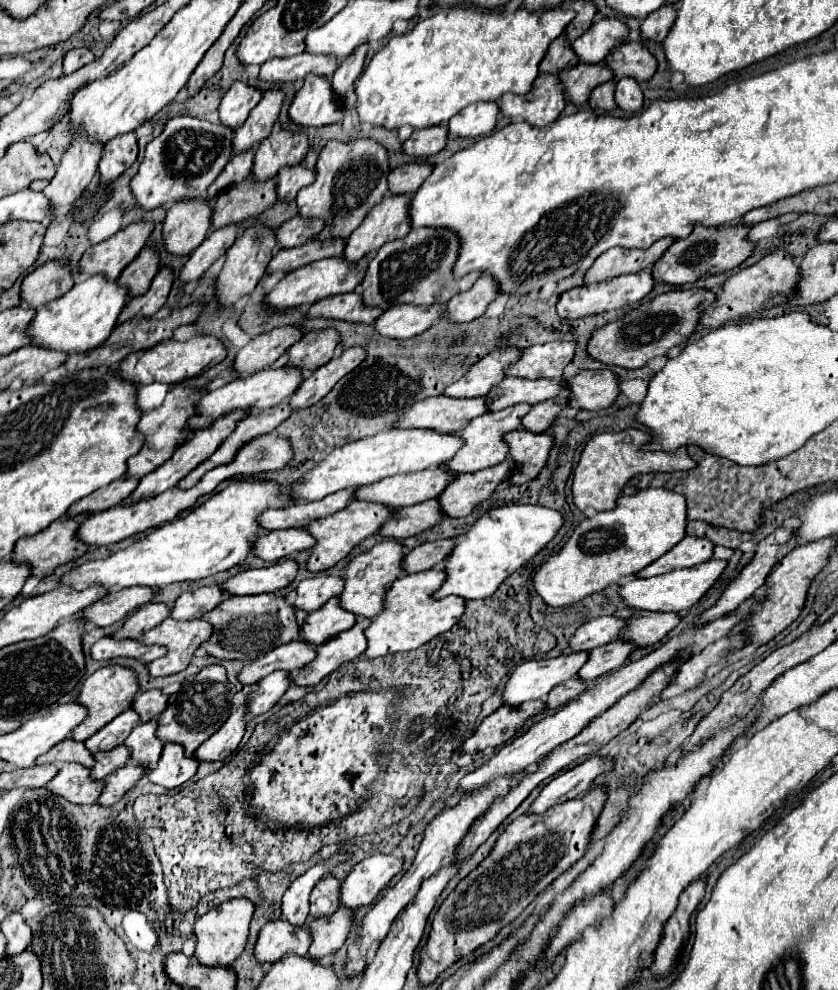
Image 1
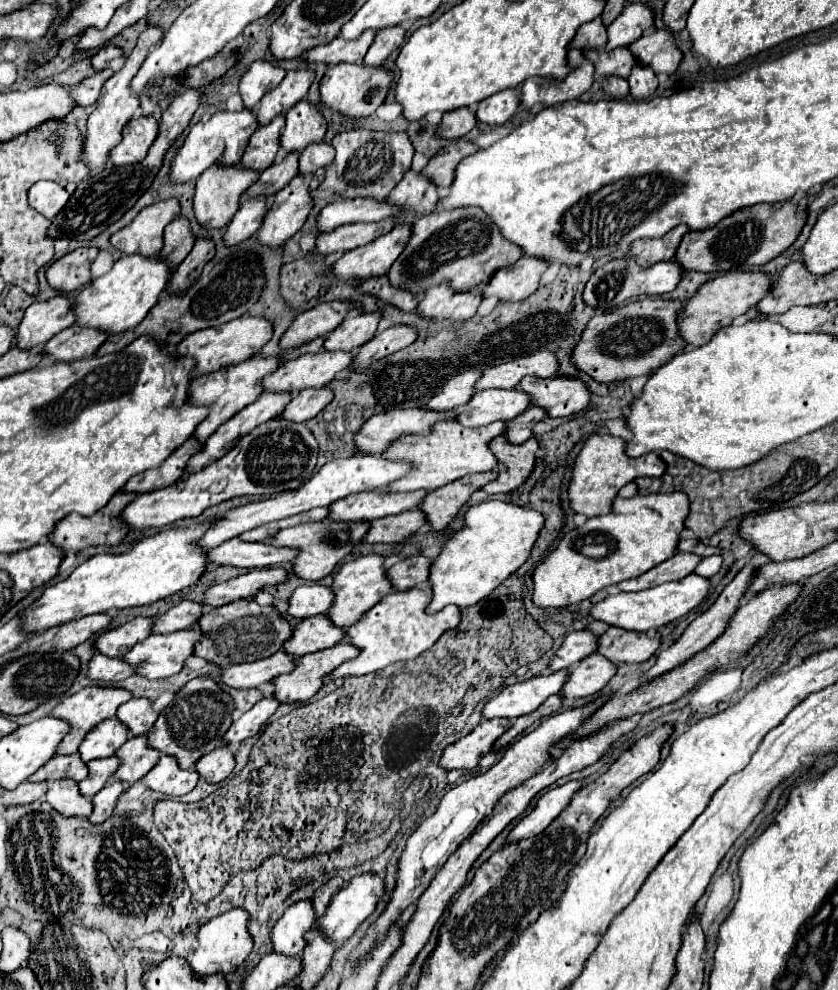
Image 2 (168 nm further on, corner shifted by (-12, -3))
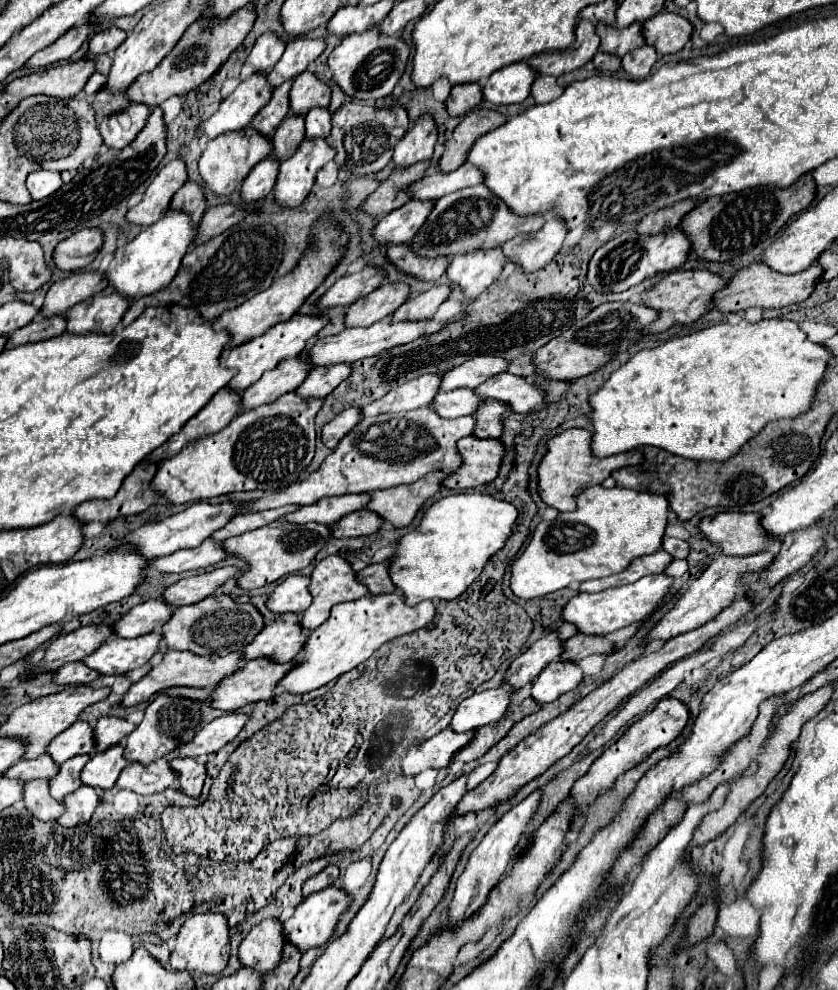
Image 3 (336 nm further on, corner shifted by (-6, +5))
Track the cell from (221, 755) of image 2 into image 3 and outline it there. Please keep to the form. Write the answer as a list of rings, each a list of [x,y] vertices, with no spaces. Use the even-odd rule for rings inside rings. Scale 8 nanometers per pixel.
[[[170,760],[172,772],[178,776],[178,790],[190,798],[198,798],[206,778],[206,766],[190,760]]]

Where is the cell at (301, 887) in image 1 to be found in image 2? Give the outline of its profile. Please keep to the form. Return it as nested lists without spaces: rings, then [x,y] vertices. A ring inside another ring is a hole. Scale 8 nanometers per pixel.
[[[304,898],[294,902],[284,916],[278,920],[278,924],[272,930],[272,944],[276,952],[296,956],[304,950],[304,934],[312,930],[318,916],[314,912],[312,900]]]

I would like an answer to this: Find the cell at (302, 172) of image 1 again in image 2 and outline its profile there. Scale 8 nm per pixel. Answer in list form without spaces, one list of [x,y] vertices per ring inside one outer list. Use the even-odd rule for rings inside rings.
[[[312,144],[300,152],[300,174],[310,176],[324,170],[334,160],[334,148],[330,144]]]

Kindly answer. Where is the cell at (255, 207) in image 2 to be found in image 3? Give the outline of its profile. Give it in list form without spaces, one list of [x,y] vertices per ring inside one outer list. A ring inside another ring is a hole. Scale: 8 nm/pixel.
[[[274,156],[264,158],[254,166],[242,184],[242,198],[246,204],[254,204],[270,194],[278,176],[278,160]]]

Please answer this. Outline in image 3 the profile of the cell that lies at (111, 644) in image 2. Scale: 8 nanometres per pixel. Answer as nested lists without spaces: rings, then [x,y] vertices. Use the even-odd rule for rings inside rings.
[[[98,626],[98,628],[78,628],[70,634],[56,636],[50,640],[42,662],[38,664],[38,672],[56,672],[60,666],[68,662],[76,662],[86,658],[98,644],[102,644],[108,636],[112,636],[110,626]]]

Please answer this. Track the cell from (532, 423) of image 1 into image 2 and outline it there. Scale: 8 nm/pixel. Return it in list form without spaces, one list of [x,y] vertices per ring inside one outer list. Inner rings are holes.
[[[540,406],[528,408],[528,412],[522,412],[520,416],[516,416],[516,420],[512,420],[508,424],[508,432],[506,432],[508,442],[512,442],[512,444],[526,442],[528,438],[534,436],[536,422],[542,422],[546,418],[548,418],[548,412],[544,408],[540,408]]]

